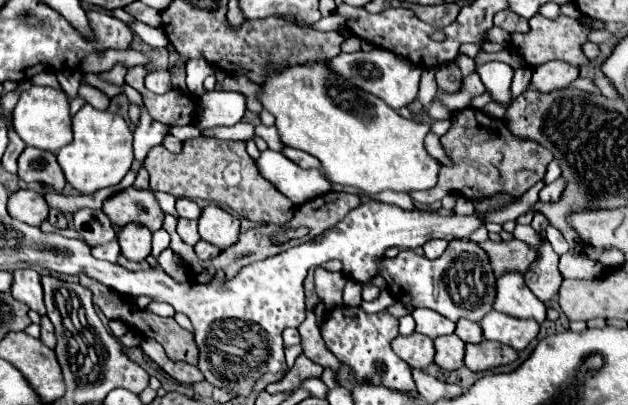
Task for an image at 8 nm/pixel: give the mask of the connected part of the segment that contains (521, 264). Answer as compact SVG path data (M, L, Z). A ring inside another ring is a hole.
M511 240L511 246L507 242L481 242L479 244L493 264L493 272L501 276L507 270L519 270L525 272L529 264L535 260L535 252L521 240Z

